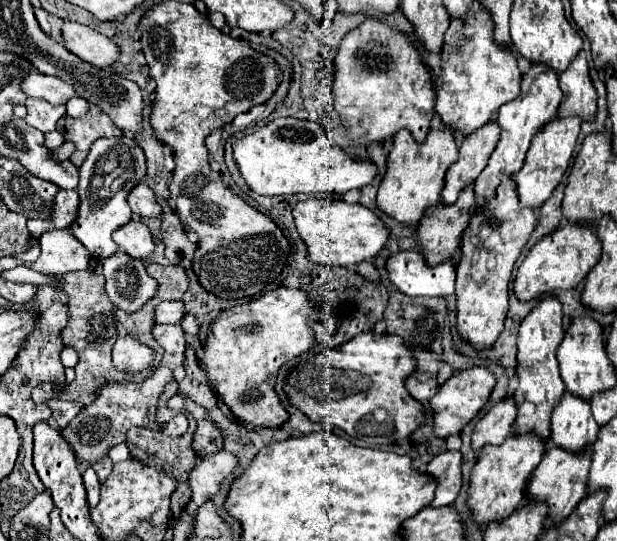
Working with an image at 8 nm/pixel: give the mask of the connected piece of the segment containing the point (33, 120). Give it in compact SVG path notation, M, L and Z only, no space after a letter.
M27 99L25 107L27 107L25 123L29 123L31 127L37 125L37 129L43 131L43 133L53 131L57 121L65 115L63 105L51 105L51 103L43 101L43 99Z

